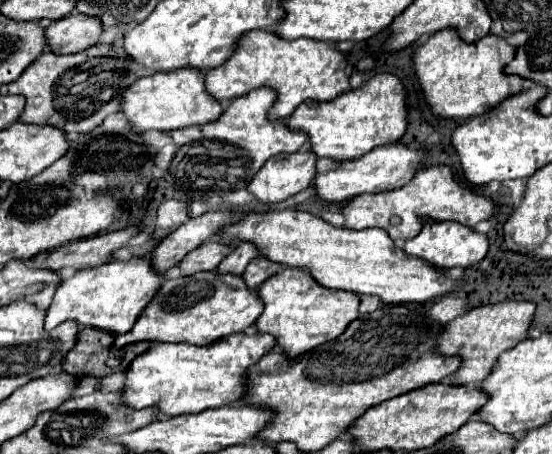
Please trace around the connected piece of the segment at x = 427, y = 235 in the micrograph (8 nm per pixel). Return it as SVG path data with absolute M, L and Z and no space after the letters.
M455 221L429 223L429 225L425 225L425 229L417 237L405 241L403 251L411 257L423 259L427 265L441 269L441 271L447 271L453 267L467 269L467 267L479 263L487 255L487 235L475 233L473 229L469 229L461 223L455 223Z

